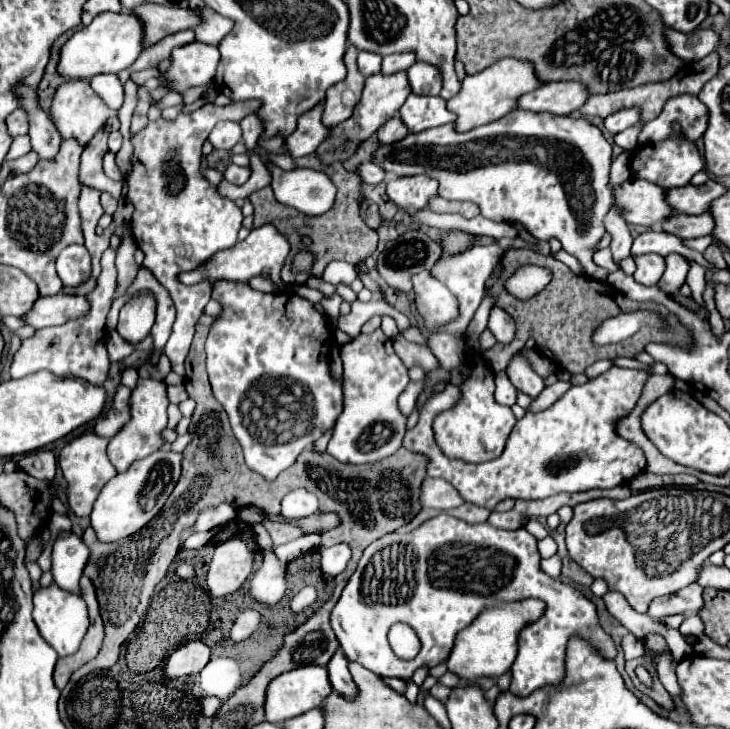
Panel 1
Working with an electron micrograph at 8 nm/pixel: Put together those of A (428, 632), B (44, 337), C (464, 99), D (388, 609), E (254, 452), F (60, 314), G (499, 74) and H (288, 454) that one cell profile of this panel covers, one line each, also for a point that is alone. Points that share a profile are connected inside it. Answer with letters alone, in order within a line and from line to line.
A D
B
C G
E H
F

